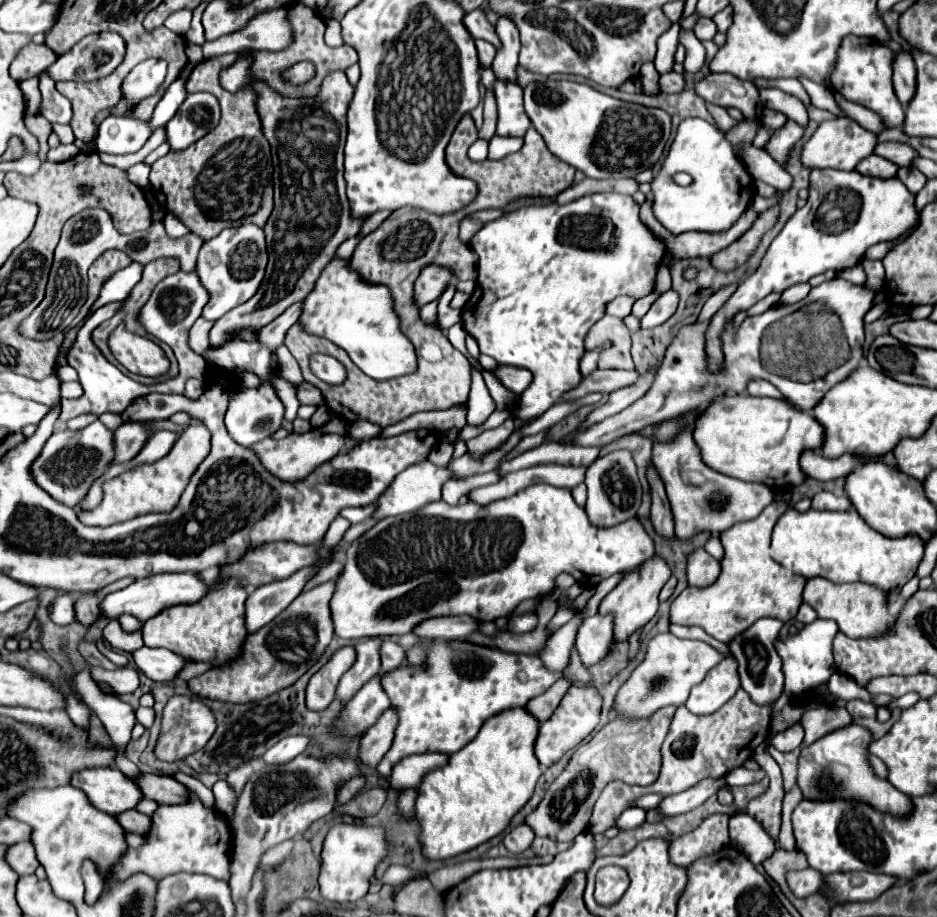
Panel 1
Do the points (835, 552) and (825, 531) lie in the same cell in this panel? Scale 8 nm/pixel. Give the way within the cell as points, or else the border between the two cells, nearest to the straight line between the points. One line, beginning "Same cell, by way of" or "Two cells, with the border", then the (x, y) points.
Same cell, by way of (835, 540)

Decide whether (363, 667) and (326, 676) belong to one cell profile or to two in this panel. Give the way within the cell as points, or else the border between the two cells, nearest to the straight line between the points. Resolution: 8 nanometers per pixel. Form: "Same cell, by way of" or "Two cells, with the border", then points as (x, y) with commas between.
Two cells, with the border (337, 698), (337, 687), (339, 686), (342, 676), (354, 665), (354, 662), (356, 662), (357, 652), (354, 643)

